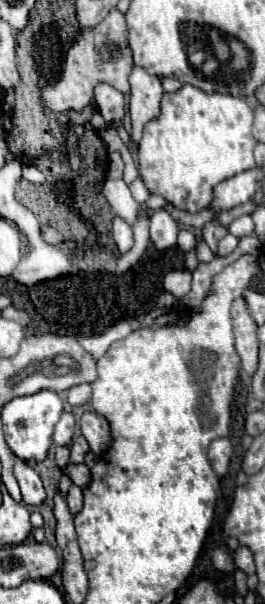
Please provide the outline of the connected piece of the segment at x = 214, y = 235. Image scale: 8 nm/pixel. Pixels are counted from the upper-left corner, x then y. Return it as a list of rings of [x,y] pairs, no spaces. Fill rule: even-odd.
[[[212,219],[202,227],[202,237],[208,243],[208,247],[212,249],[212,253],[216,253],[216,245],[226,233],[228,233],[228,229],[222,223],[218,223],[218,219]]]

